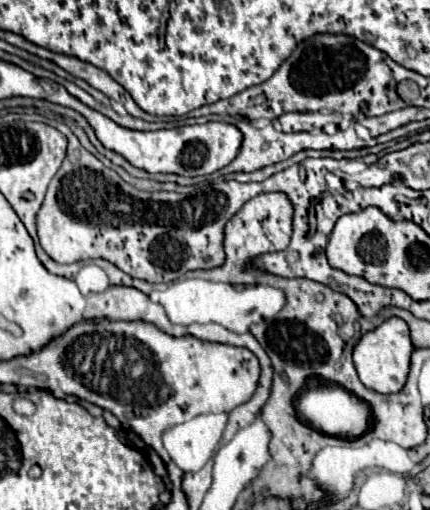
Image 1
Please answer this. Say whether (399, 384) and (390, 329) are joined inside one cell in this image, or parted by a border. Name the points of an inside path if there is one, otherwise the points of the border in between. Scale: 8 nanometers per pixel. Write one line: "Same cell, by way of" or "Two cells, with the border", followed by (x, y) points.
Same cell, by way of (401, 382), (388, 355)

